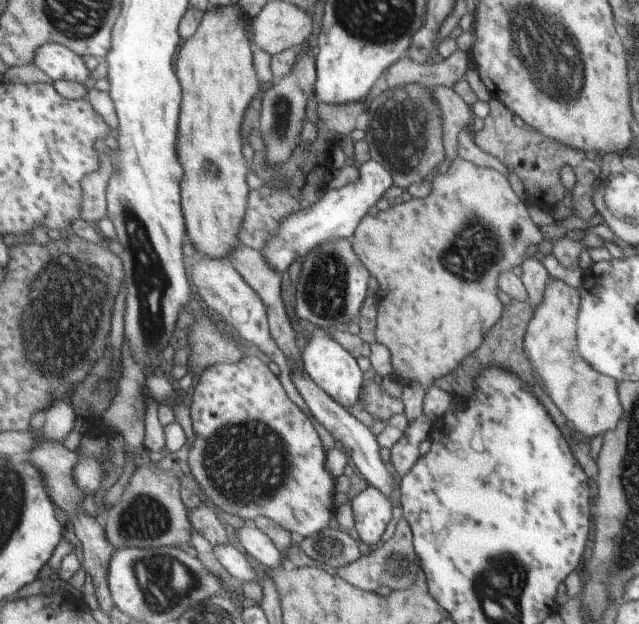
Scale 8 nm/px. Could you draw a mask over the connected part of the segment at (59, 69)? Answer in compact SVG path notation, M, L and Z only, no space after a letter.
M55 42L40 45L40 48L36 49L33 66L43 71L55 82L71 80L85 83L91 73L81 55L70 47Z

